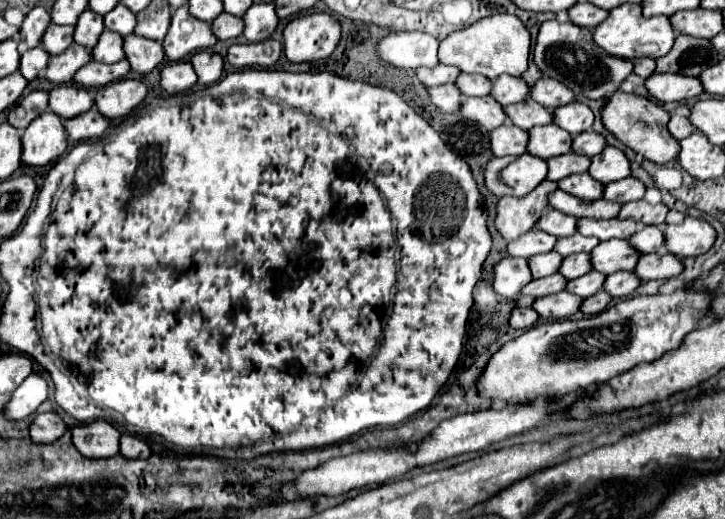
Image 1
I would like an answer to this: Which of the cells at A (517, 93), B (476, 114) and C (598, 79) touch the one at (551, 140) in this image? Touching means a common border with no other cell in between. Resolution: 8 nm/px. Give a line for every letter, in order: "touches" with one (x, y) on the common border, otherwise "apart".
A: apart
B: apart
C: apart

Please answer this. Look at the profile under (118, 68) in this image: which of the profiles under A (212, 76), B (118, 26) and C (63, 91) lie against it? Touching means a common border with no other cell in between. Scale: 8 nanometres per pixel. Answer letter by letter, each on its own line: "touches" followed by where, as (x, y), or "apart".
A: apart
B: apart
C: touches (80, 86)

